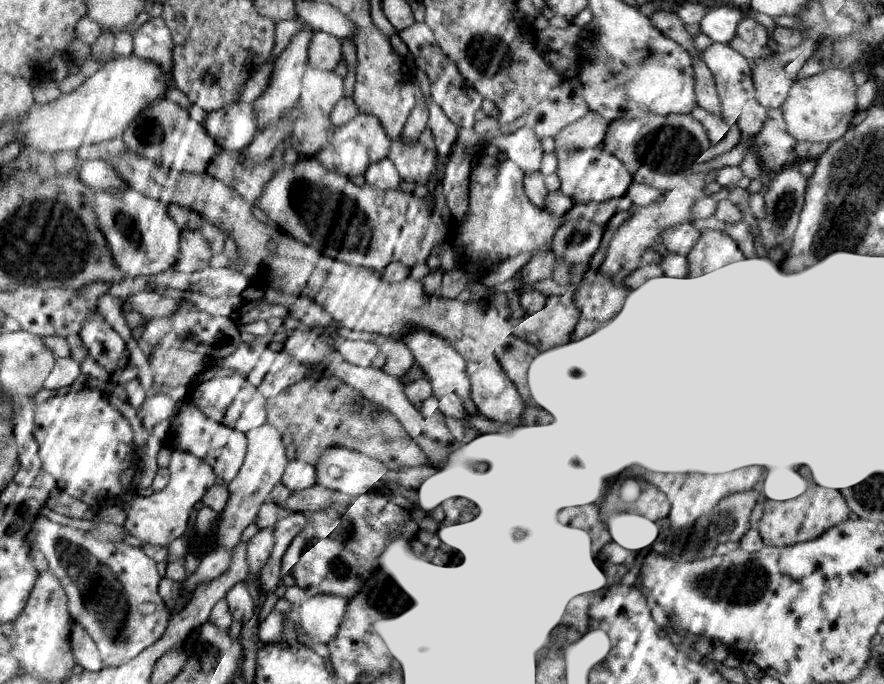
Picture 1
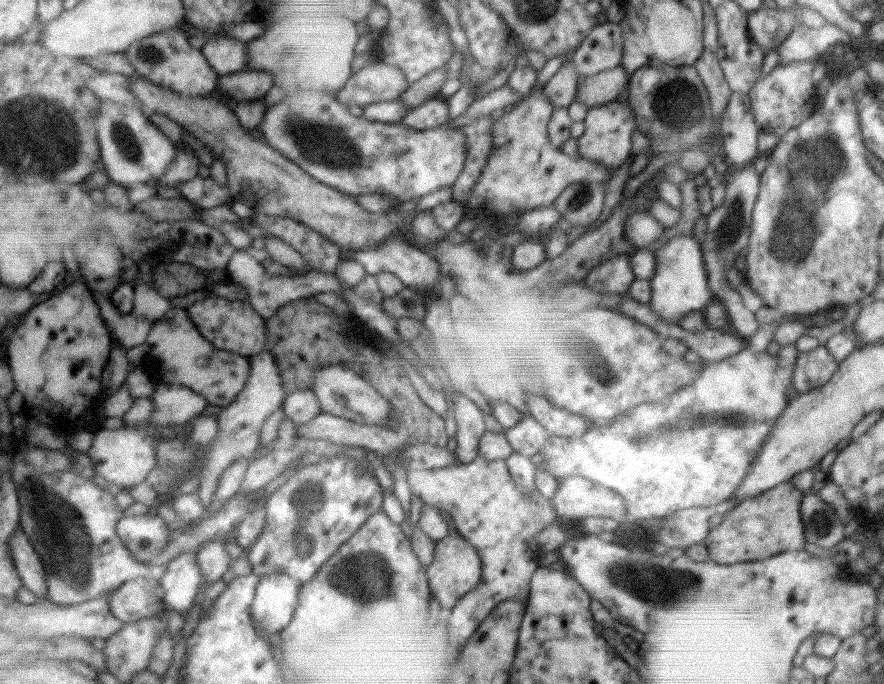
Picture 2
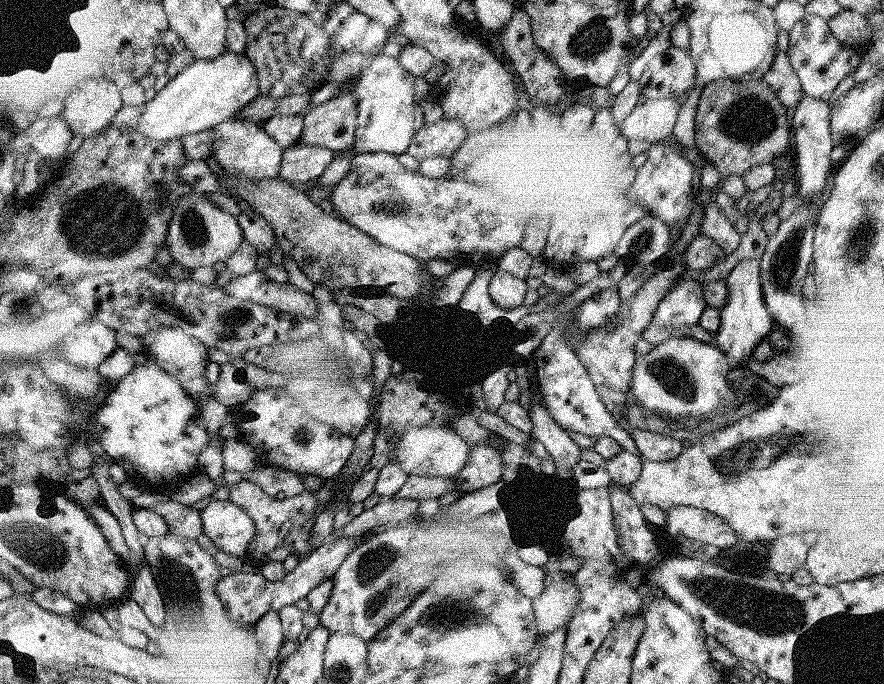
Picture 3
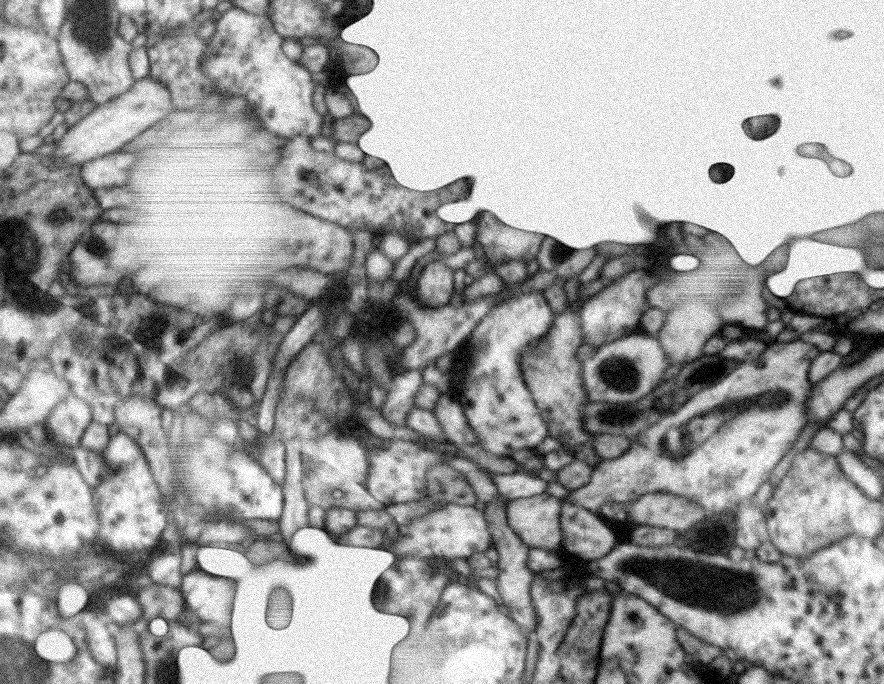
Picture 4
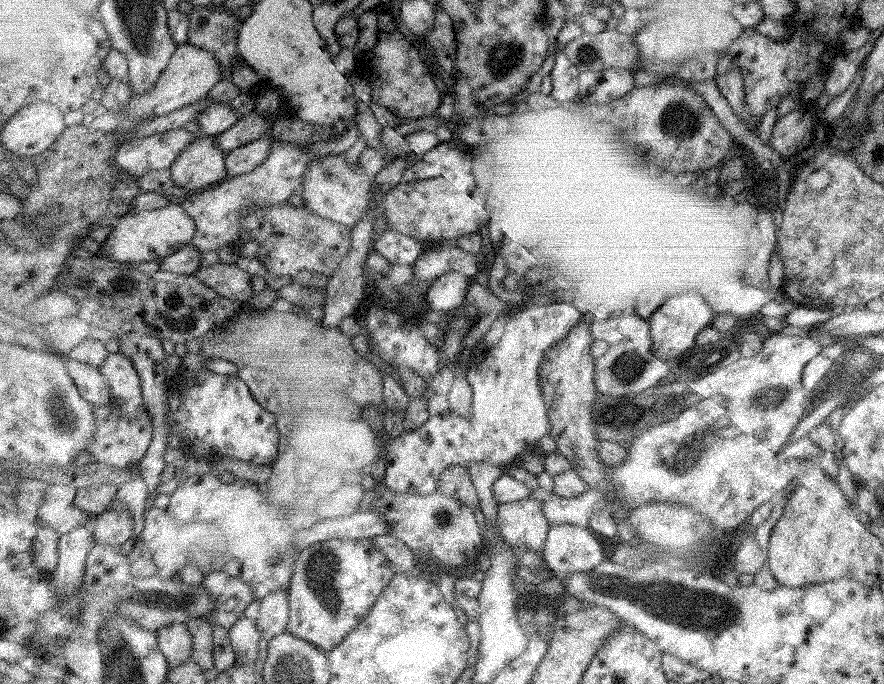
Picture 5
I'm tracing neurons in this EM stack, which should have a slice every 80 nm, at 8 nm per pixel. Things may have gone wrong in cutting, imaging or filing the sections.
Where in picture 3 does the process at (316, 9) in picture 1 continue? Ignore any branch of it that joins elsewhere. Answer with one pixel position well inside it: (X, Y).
(381, 9)

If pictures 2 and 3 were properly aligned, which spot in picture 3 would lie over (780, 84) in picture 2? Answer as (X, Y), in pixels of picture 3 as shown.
(864, 91)

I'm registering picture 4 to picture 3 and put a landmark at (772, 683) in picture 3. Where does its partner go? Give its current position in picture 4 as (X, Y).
(753, 667)

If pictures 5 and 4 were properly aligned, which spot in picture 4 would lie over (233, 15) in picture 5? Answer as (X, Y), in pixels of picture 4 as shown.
(185, 39)

